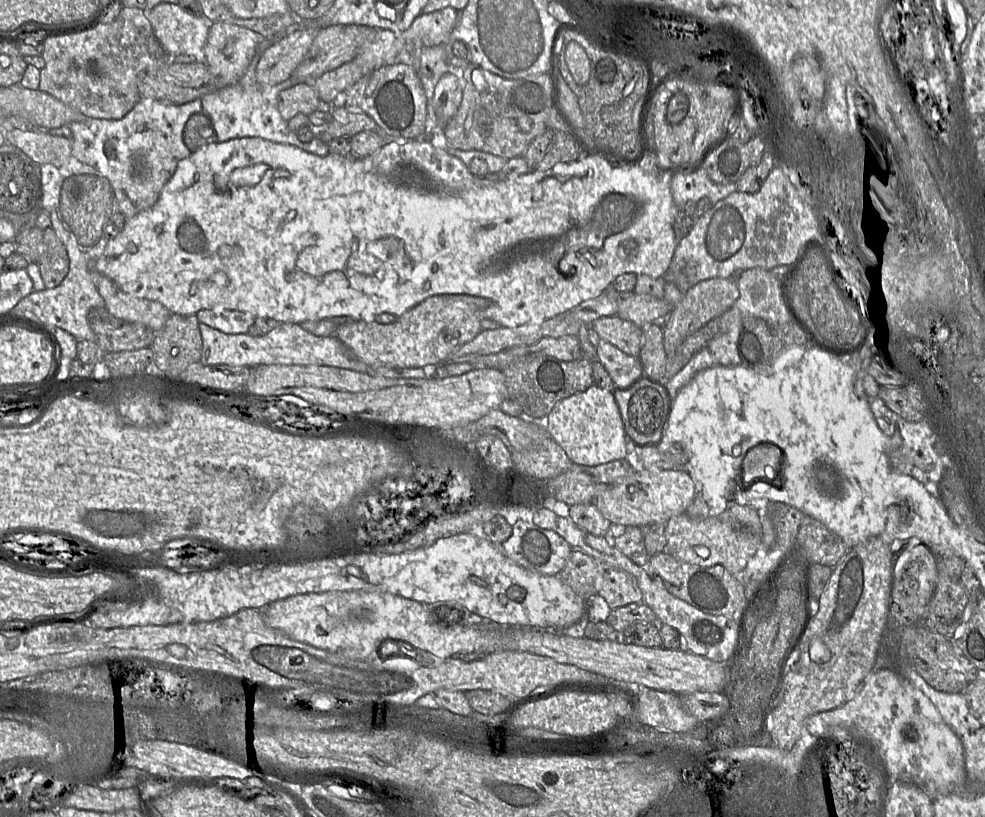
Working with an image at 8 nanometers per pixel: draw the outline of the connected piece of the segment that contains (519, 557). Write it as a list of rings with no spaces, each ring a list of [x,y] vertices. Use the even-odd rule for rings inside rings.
[[[518,520],[510,537],[500,545],[503,554],[519,566],[546,576],[559,576],[573,548],[557,533],[541,528],[532,521]]]

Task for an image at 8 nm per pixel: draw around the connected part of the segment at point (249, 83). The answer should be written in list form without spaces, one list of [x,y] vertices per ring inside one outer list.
[[[257,51],[243,77],[232,85],[222,88],[201,98],[203,114],[210,120],[218,142],[226,142],[237,138],[259,137],[271,142],[282,143],[299,147],[309,153],[325,156],[330,154],[326,142],[314,137],[310,141],[301,141],[297,134],[288,127],[288,122],[283,120],[278,110],[278,97],[283,89],[297,83],[294,79],[271,87],[259,84],[256,77],[256,67],[261,56]]]

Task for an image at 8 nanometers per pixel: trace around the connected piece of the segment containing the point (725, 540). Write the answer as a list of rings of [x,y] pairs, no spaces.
[[[679,514],[666,522],[665,551],[686,563],[704,567],[722,565],[731,574],[740,575],[759,548],[760,538],[737,531],[718,517],[695,519]]]

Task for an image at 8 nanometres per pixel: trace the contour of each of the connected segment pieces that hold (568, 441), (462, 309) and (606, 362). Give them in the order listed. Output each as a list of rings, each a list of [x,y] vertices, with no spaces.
[[[592,385],[559,401],[549,413],[545,428],[574,463],[597,466],[626,457],[627,434],[613,392]]]
[[[435,295],[431,296],[418,305],[414,306],[400,317],[396,318],[394,322],[389,324],[378,323],[377,321],[366,322],[362,320],[353,320],[339,326],[335,332],[334,337],[341,341],[356,357],[371,367],[389,367],[389,368],[425,368],[430,369],[438,364],[444,363],[450,354],[463,344],[474,339],[483,329],[481,326],[481,311],[489,306],[489,300],[484,298],[472,297],[467,295]]]
[[[599,339],[596,351],[598,360],[609,373],[616,388],[629,388],[644,376],[638,356],[627,355],[603,339]]]

